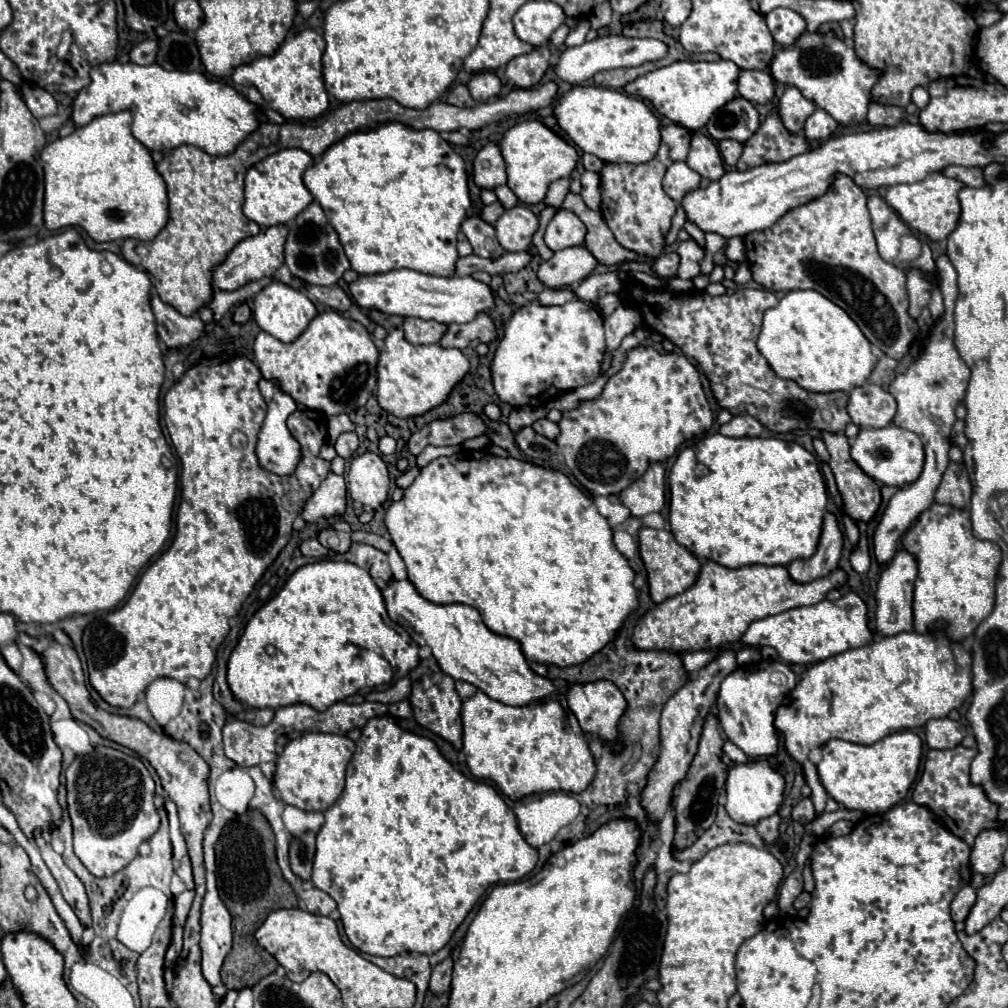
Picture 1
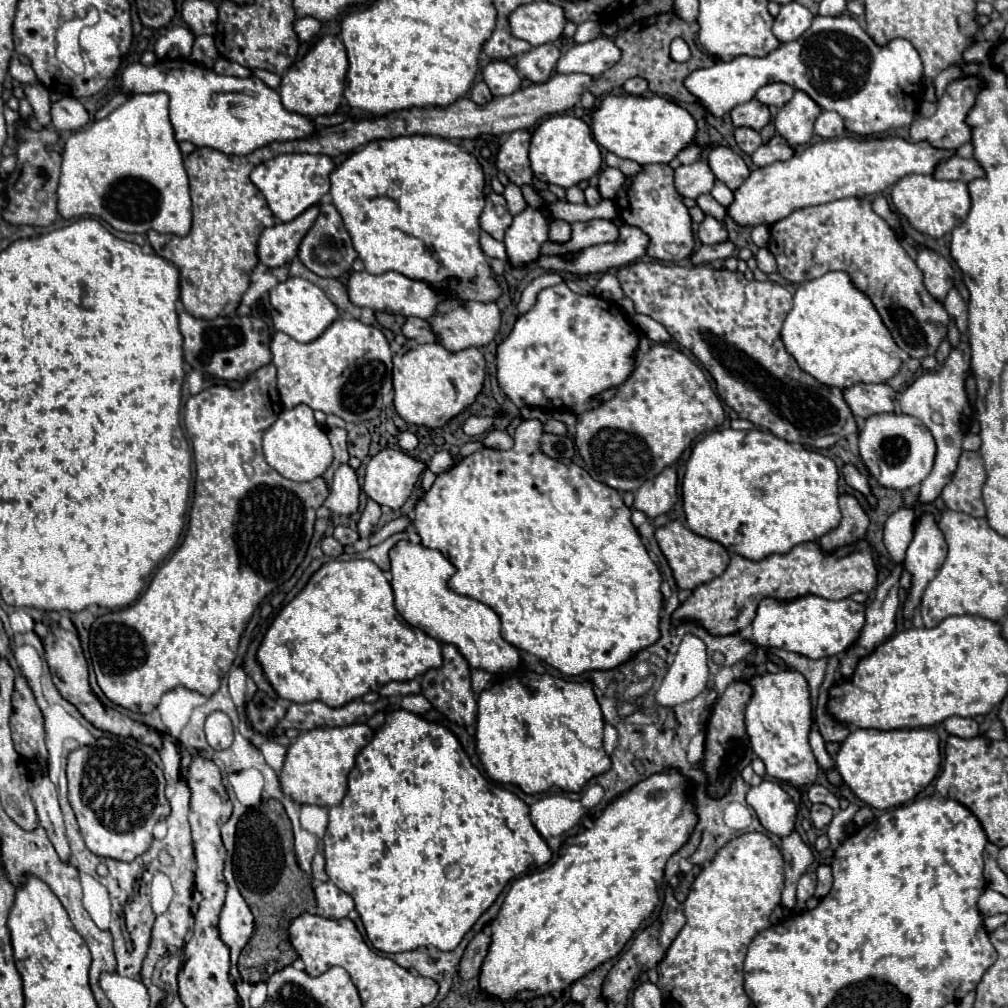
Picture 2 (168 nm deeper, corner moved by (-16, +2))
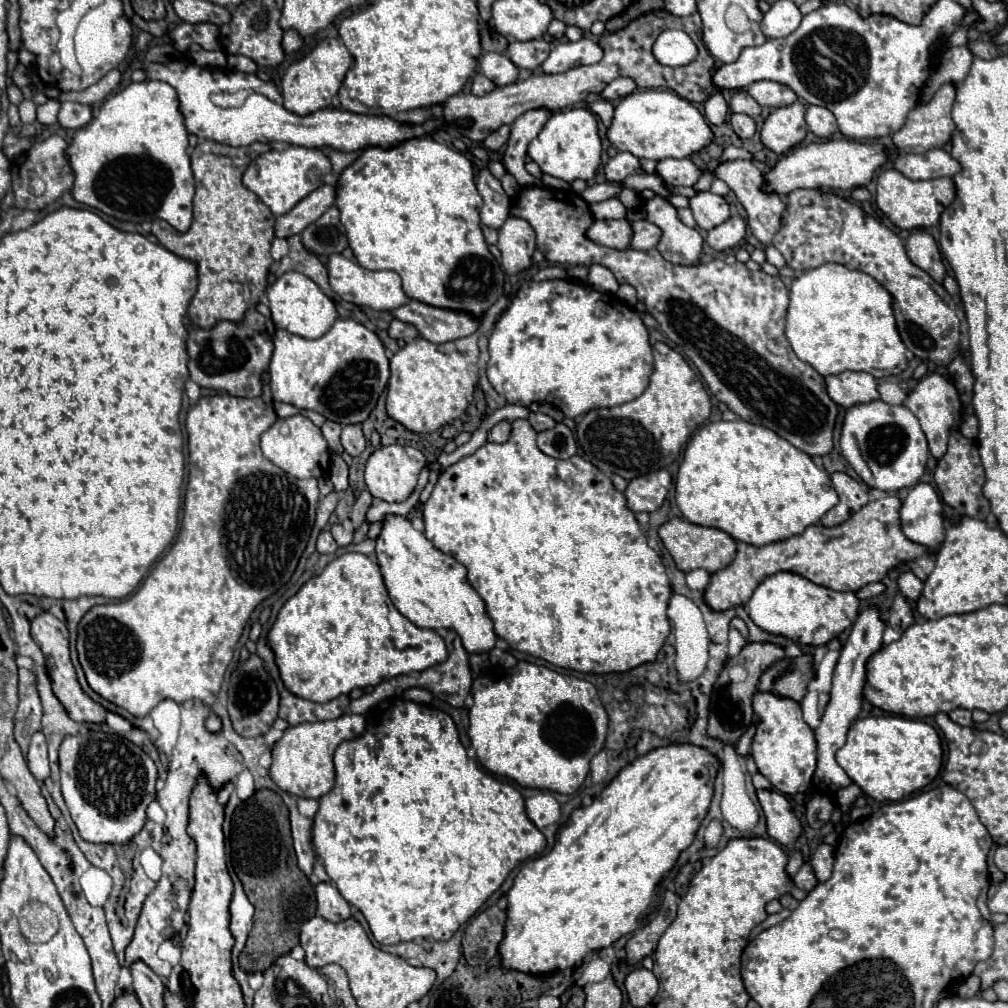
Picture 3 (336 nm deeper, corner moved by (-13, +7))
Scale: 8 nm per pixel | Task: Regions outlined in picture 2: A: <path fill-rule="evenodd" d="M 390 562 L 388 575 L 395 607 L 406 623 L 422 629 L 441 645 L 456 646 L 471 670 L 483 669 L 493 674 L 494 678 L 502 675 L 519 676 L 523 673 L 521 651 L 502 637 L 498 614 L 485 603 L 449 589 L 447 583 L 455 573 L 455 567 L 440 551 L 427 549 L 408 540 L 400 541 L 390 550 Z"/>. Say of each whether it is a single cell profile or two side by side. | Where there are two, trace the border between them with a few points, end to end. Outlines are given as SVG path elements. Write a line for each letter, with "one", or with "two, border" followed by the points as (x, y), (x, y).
A: one

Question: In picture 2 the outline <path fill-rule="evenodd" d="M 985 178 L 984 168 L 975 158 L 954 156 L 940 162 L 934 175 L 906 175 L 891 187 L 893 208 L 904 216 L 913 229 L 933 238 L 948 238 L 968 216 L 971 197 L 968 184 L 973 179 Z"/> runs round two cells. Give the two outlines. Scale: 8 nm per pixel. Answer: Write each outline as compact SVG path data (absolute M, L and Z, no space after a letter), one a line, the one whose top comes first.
M954 156L940 162L936 167L933 177L944 180L958 180L970 183L973 179L985 178L984 168L975 158L963 158Z
M906 175L891 187L893 208L913 229L933 238L948 238L968 216L971 197L968 184L958 180L936 179L933 175Z

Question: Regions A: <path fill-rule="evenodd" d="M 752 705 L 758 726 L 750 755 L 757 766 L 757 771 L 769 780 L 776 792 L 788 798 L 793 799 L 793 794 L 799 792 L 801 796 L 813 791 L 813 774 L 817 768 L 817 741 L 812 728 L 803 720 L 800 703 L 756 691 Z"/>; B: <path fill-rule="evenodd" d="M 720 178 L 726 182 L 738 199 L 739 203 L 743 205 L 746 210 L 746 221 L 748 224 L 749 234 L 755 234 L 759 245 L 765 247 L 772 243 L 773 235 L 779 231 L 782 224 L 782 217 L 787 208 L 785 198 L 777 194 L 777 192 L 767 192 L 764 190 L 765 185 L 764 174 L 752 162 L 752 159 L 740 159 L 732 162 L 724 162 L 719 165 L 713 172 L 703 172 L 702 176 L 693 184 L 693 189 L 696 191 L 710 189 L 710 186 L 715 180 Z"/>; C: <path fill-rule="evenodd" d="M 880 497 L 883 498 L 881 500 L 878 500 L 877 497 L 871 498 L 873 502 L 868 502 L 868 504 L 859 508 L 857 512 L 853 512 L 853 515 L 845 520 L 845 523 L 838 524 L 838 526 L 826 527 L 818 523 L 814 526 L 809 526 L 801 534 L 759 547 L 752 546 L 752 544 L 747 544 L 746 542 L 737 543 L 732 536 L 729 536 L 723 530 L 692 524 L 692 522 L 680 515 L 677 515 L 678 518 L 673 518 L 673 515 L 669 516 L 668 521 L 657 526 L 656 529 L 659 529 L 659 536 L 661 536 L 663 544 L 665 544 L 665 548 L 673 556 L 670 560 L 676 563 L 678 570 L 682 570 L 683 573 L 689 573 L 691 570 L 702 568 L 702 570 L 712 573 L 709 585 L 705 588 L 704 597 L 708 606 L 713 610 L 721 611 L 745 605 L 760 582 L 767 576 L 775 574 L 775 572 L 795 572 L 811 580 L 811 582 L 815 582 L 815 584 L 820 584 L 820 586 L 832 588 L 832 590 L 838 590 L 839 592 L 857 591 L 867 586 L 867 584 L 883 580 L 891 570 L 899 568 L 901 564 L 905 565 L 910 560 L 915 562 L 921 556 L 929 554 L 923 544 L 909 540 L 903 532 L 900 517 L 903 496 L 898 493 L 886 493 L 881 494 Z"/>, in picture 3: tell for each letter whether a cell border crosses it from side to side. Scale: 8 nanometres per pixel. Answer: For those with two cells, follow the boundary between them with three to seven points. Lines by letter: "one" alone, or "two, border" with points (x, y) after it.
A: one
B: one
C: two, border (737, 543), (735, 554), (730, 563), (712, 573)

